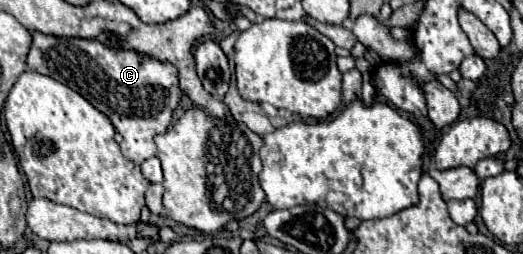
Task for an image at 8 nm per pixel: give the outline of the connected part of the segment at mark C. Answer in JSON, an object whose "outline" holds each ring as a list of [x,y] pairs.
{"outline":[[[34,33],[32,47],[28,51],[28,69],[68,85],[88,99],[100,113],[104,113],[122,135],[122,155],[136,165],[156,155],[154,135],[166,133],[172,123],[172,113],[182,97],[174,65],[152,55],[126,49],[122,43],[120,47],[114,47],[104,45],[98,39]]]}

